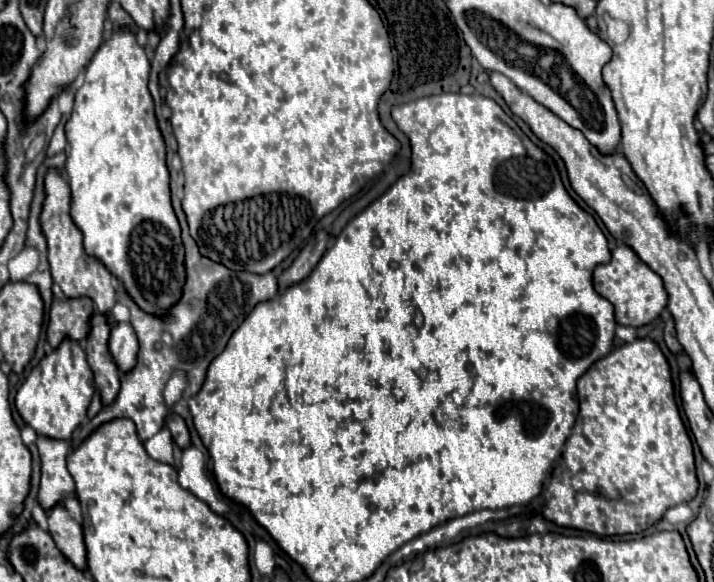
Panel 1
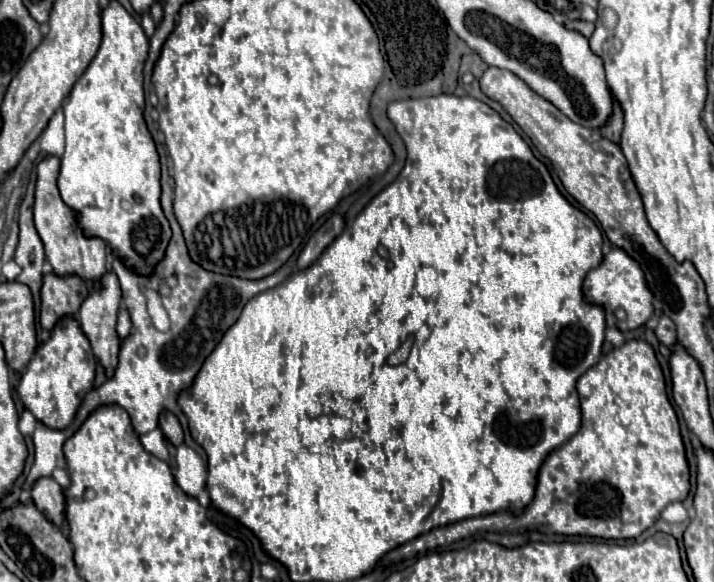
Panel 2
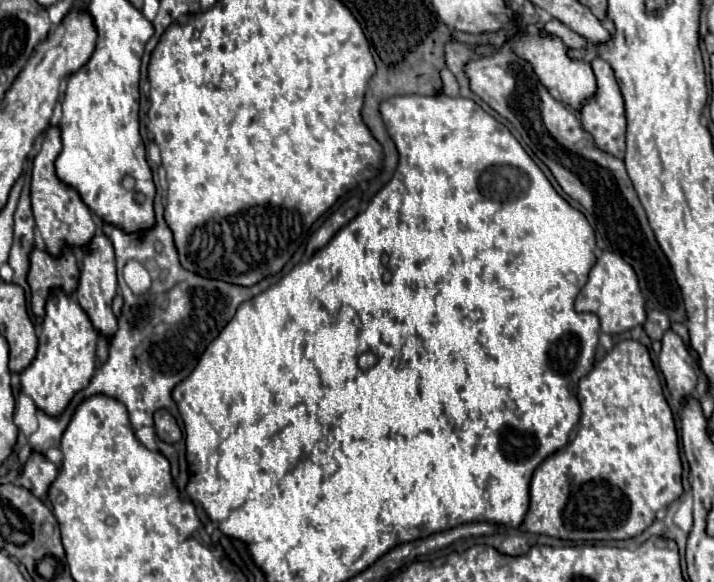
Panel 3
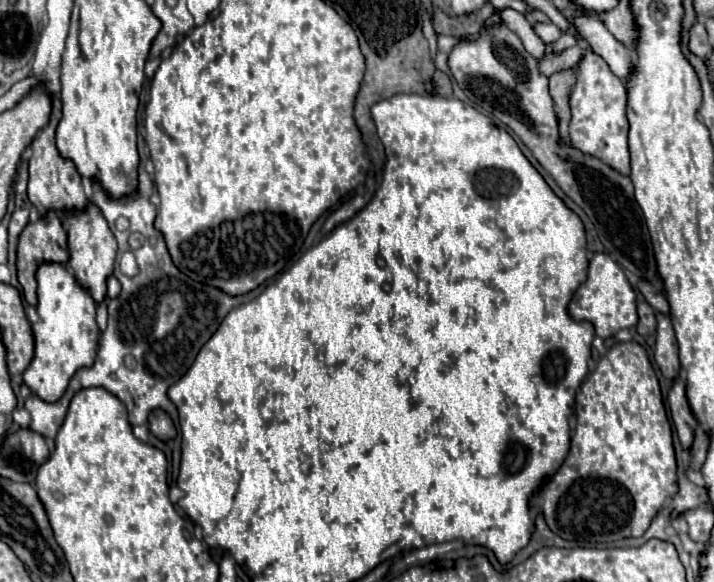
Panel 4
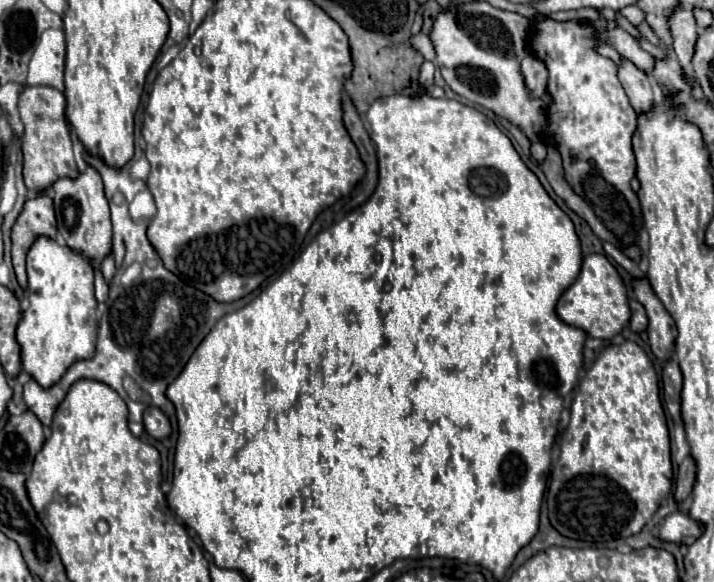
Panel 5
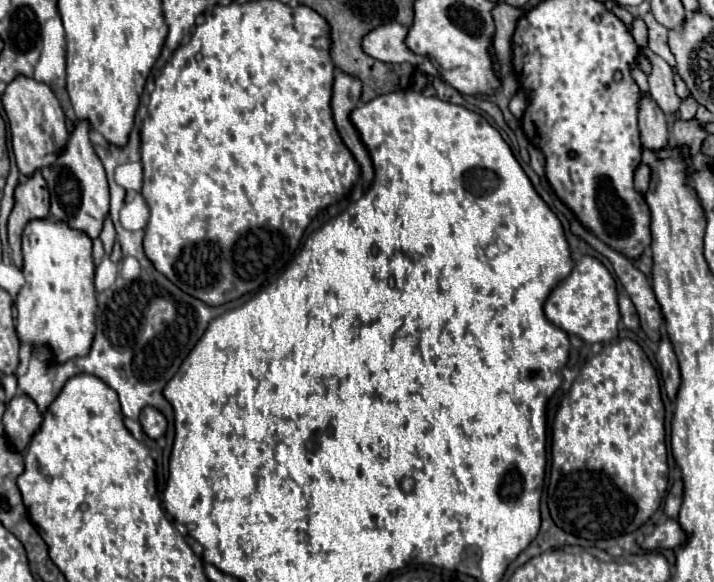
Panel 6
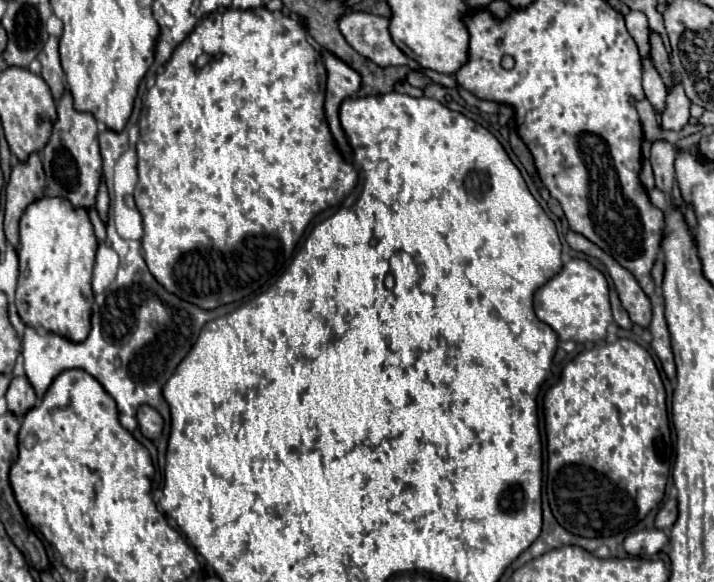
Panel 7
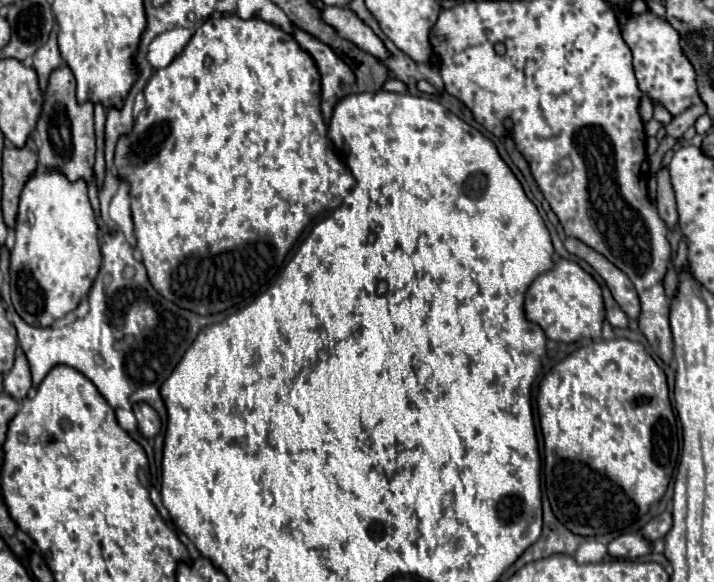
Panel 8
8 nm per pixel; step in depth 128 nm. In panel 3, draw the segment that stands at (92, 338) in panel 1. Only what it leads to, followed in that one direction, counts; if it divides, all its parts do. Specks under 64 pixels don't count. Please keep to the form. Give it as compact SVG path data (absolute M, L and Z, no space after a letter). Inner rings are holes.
M104 234L94 236L94 240L84 248L84 262L82 262L82 270L80 270L80 284L76 290L76 302L80 304L80 308L86 312L86 316L90 318L92 326L96 332L104 334L108 340L114 336L118 322L116 316L112 312L112 300L116 296L116 264L114 264L114 248L110 244L110 240Z

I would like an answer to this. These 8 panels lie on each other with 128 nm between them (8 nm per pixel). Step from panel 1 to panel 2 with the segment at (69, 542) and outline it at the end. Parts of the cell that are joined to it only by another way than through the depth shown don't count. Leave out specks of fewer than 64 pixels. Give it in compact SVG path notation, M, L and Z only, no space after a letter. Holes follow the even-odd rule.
M42 478L34 484L32 490L32 498L36 508L52 522L56 524L60 530L64 530L66 526L66 518L64 518L64 490L54 482L54 478Z

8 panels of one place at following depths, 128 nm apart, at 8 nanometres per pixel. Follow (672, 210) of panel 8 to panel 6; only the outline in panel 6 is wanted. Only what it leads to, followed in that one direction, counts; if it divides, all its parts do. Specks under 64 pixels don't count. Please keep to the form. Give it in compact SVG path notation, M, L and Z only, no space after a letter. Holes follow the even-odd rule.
M640 92L638 102L638 126L642 146L650 150L660 150L668 144L668 130L666 130L666 114L648 94Z

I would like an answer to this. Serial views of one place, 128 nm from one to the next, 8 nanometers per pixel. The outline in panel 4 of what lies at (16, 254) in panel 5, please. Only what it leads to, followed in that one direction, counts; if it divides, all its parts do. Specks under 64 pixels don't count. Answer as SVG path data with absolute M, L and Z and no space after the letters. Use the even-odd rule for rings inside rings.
M48 212L46 216L40 216L34 224L30 222L18 242L18 280L24 288L24 298L30 306L38 304L36 298L36 270L38 266L46 262L58 262L58 264L68 264L68 238L66 232L54 212Z

